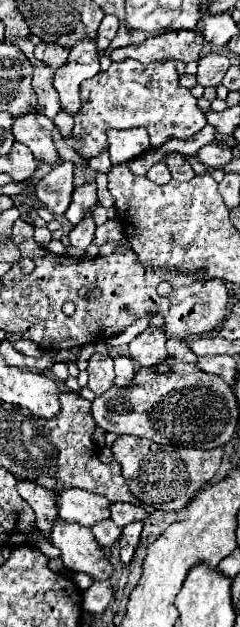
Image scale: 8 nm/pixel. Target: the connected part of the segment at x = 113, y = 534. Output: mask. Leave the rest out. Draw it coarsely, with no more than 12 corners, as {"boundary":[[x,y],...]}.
{"boundary":[[109,518],[93,524],[95,540],[111,546],[119,538],[119,530]]}

